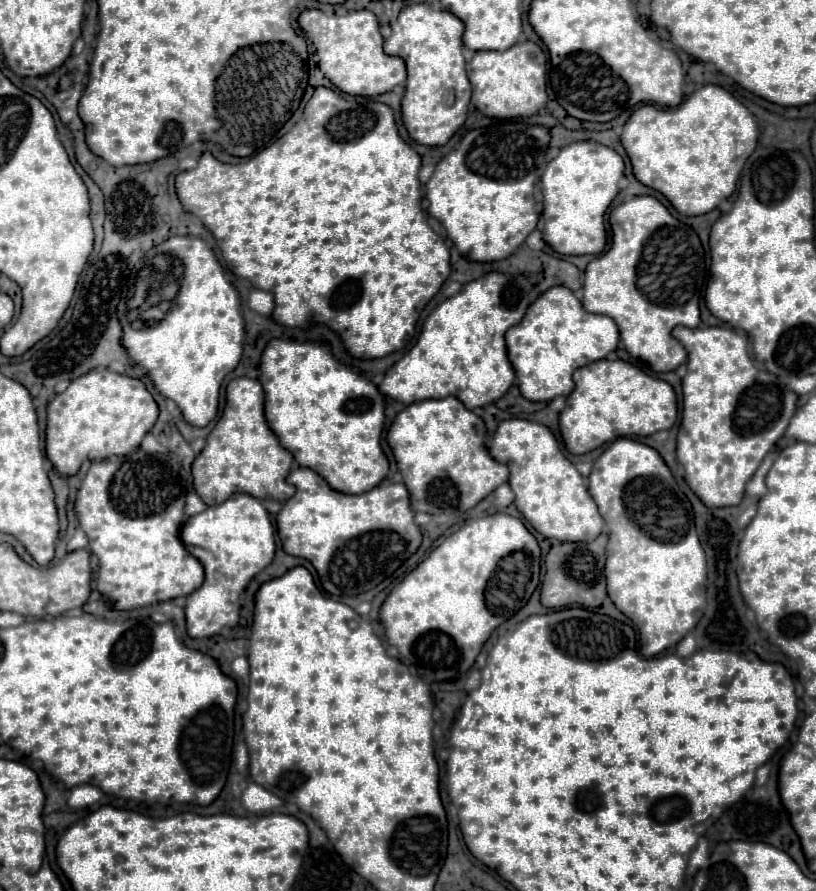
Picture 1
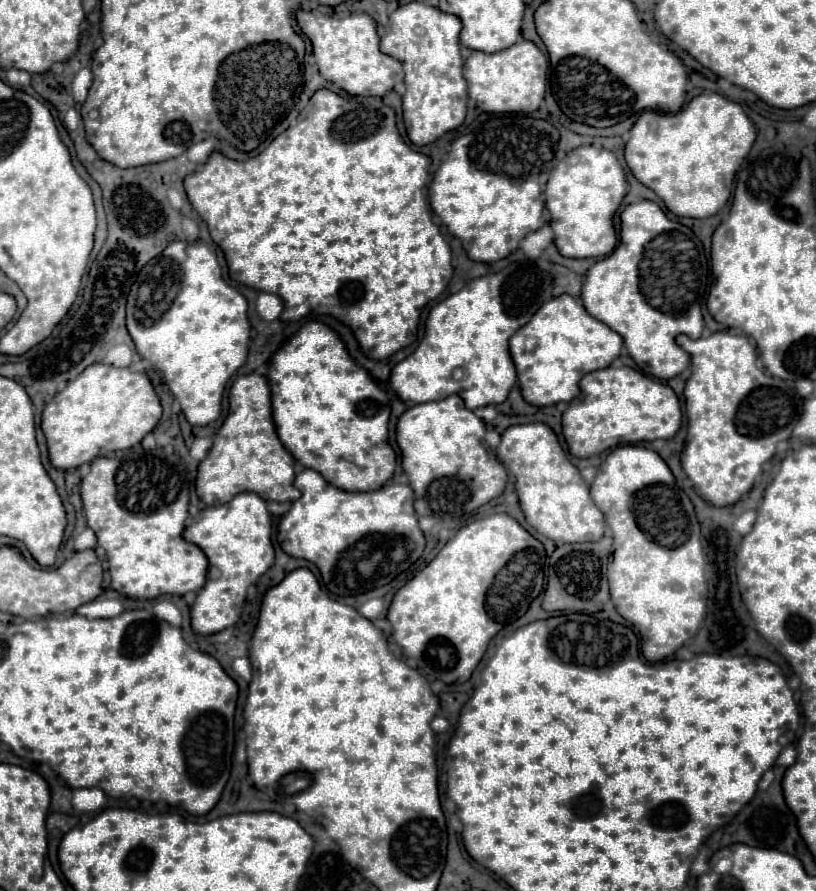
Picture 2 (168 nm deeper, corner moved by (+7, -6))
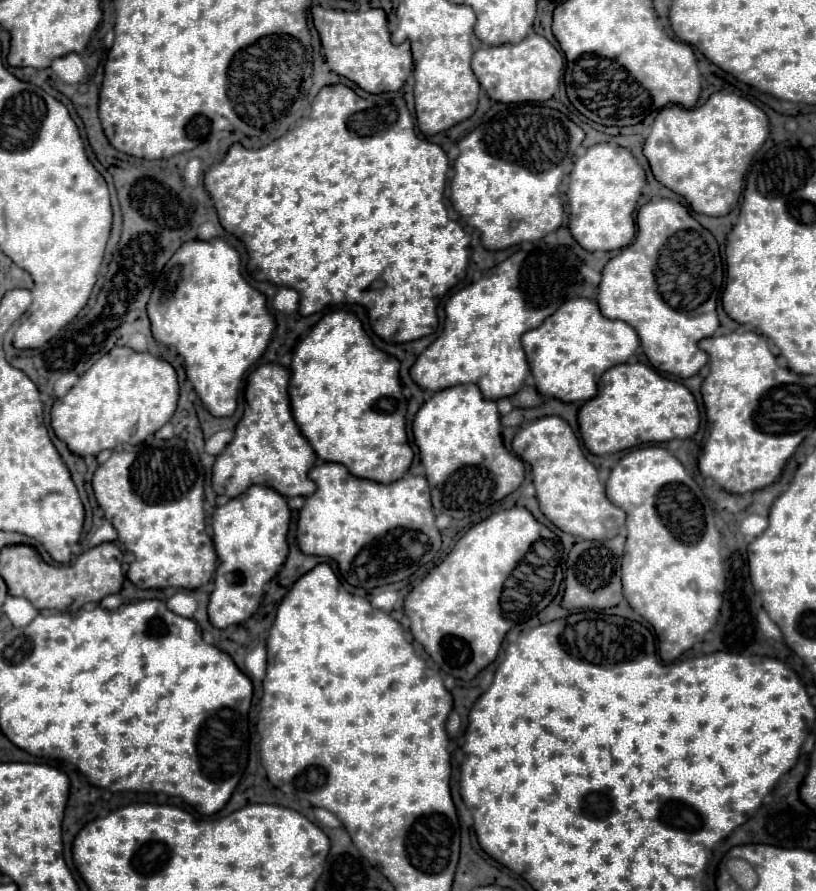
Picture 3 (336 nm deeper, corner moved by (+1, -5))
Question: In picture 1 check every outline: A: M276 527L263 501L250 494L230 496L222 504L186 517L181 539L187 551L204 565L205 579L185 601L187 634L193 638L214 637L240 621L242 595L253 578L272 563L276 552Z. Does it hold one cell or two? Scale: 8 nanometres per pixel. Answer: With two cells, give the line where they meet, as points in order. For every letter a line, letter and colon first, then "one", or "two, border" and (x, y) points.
A: one

